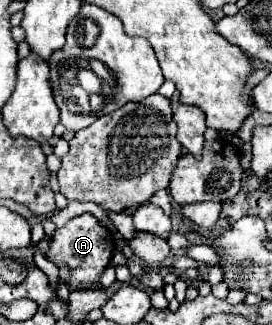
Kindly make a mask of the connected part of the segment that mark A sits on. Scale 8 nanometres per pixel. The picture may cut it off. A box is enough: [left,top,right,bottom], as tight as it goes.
[47,214,115,290]

